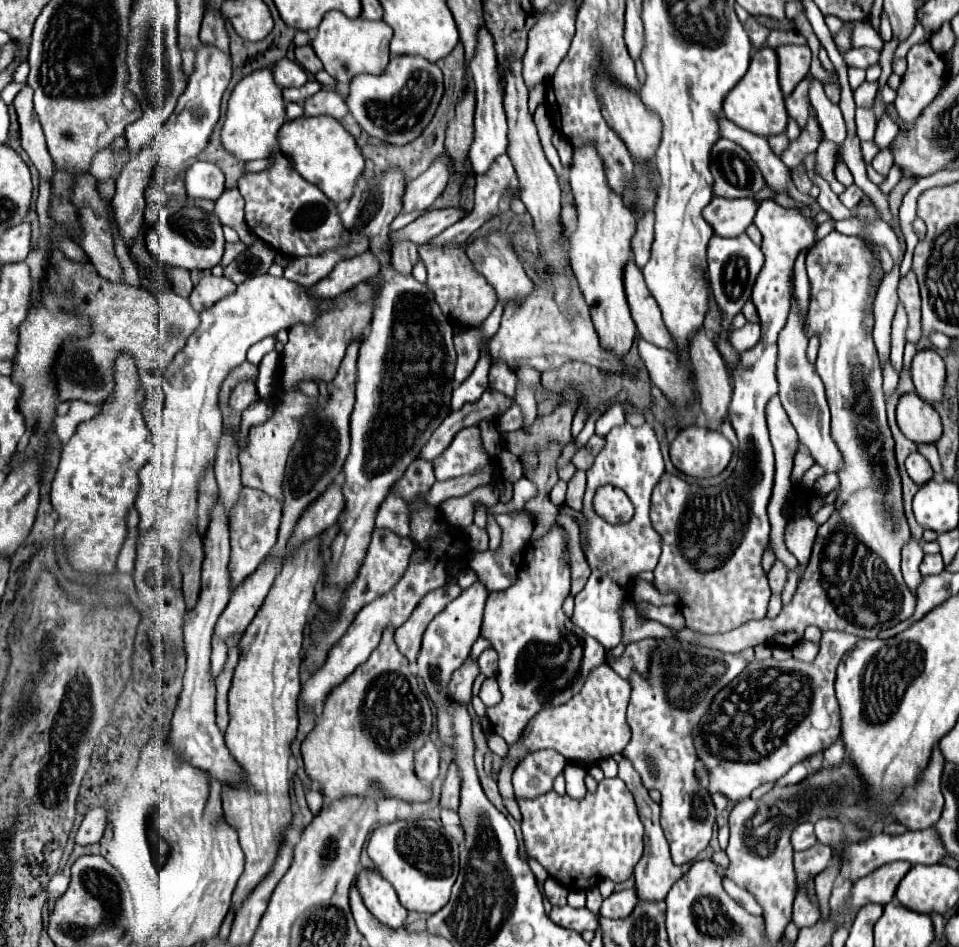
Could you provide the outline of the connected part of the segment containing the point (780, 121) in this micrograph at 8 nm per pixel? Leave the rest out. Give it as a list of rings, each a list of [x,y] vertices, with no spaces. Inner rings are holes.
[[[762,48],[754,54],[744,80],[740,80],[740,84],[736,84],[728,94],[728,100],[724,100],[724,116],[736,126],[758,136],[768,138],[786,132],[788,114],[784,108],[784,94],[778,84],[778,56],[772,48]]]

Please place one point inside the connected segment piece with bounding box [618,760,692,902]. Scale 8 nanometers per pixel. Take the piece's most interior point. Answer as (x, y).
(656, 873)

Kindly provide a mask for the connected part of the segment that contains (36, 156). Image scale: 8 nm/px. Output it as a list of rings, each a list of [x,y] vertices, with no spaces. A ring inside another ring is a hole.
[[[26,84],[14,98],[14,108],[18,114],[18,122],[20,122],[20,140],[22,140],[22,148],[26,150],[26,154],[30,156],[32,164],[38,168],[40,176],[46,180],[52,180],[54,176],[54,164],[52,158],[46,150],[46,142],[44,142],[44,132],[40,126],[40,120],[34,112],[32,106],[32,88]]]

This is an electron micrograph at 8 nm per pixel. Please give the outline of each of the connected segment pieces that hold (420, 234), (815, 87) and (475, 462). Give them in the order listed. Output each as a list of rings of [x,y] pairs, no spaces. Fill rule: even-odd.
[[[444,208],[444,210],[428,210],[414,222],[410,222],[406,228],[396,230],[390,234],[390,244],[396,242],[414,242],[416,246],[428,244],[432,238],[436,238],[440,232],[444,232],[448,226],[456,224],[462,216],[466,216],[460,208]]]
[[[816,78],[812,80],[812,86],[810,86],[810,102],[818,114],[818,122],[820,122],[824,138],[834,140],[838,146],[836,162],[844,162],[842,160],[842,146],[846,140],[846,124],[844,124],[838,104],[832,104],[830,98],[826,98],[824,86]]]
[[[470,426],[460,430],[452,444],[432,462],[436,480],[450,480],[454,476],[464,474],[476,474],[484,470],[490,464],[496,464],[496,458],[492,458],[480,436],[480,426]]]

